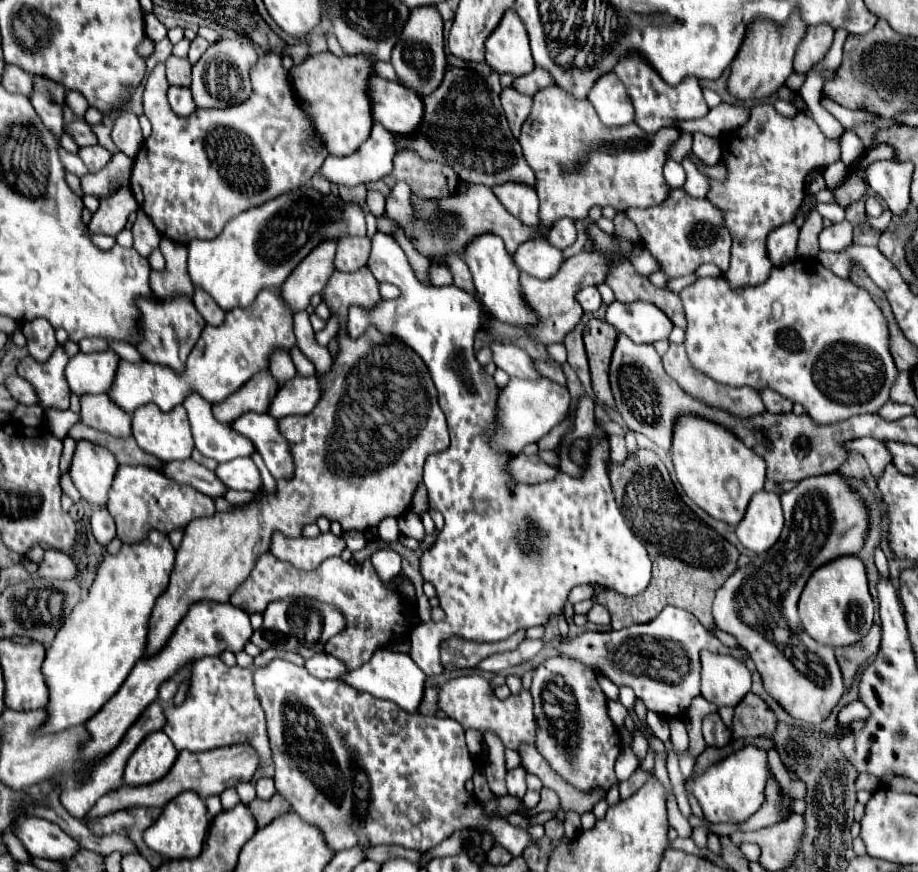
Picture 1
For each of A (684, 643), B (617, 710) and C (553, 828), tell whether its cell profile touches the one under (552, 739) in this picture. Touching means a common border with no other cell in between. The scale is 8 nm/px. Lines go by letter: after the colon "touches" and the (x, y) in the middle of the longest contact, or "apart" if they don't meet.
A: touches (578, 660)
B: touches (610, 716)
C: apart

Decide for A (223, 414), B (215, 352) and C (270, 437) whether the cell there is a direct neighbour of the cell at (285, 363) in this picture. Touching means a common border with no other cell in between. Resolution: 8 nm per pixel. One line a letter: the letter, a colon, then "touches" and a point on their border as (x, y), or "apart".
A: touches (274, 377)
B: touches (272, 350)
C: apart

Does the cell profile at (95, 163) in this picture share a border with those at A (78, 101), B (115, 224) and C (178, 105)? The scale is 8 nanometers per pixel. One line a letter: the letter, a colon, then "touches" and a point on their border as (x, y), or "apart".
A: apart
B: apart
C: apart

